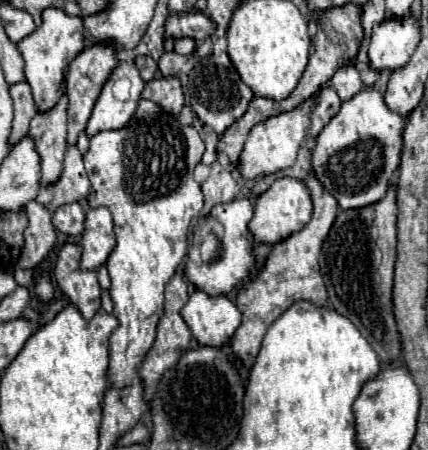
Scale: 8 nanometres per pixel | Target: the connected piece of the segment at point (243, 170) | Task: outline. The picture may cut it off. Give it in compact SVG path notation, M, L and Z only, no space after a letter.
M308 99L304 101L300 107L292 109L292 111L286 111L286 113L280 113L276 117L270 117L266 119L264 123L258 123L250 135L248 135L248 141L244 145L244 151L240 155L240 161L238 161L238 171L244 179L258 179L258 177L264 177L264 175L270 175L270 173L276 173L284 167L290 167L294 165L296 161L296 155L298 155L298 149L300 149L300 143L304 141L306 137L306 129L310 125L310 119L308 119L308 113L314 105L314 99Z

